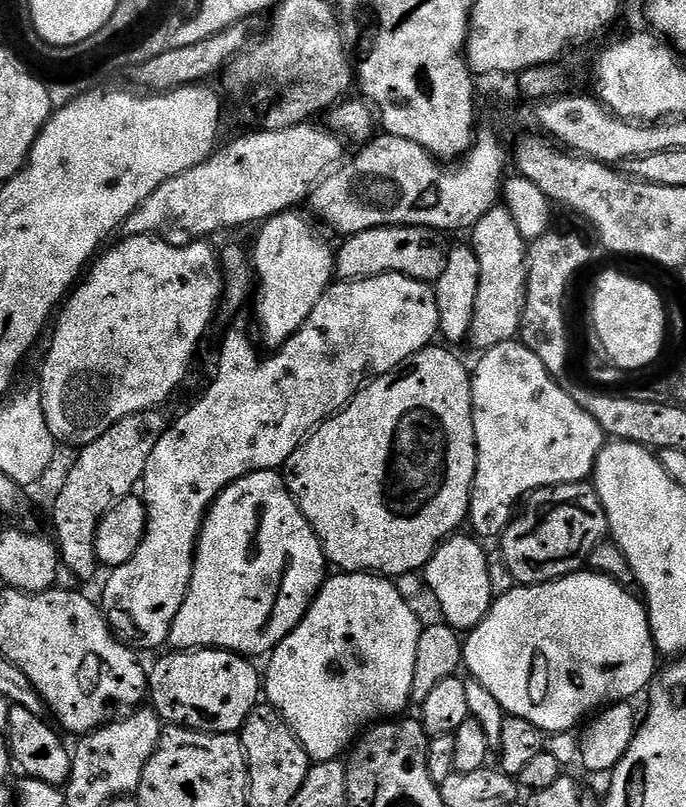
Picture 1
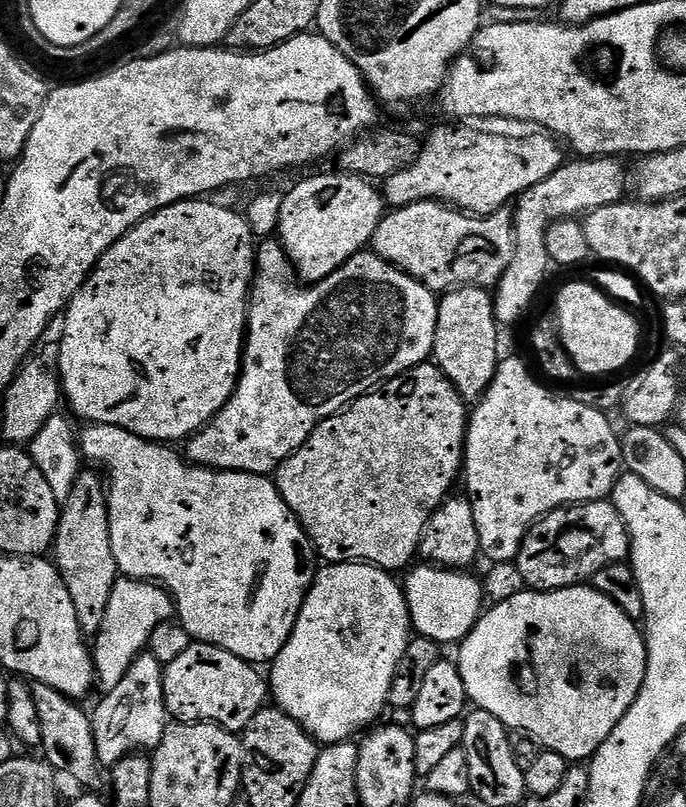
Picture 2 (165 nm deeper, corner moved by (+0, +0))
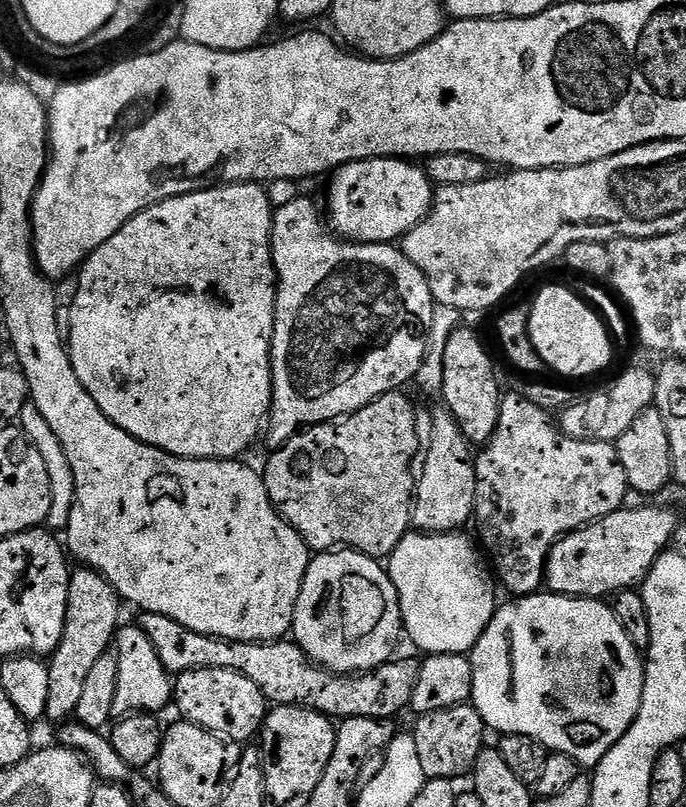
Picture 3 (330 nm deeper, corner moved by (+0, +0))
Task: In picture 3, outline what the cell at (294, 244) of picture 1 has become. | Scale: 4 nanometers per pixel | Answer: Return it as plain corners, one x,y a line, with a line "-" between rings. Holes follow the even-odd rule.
374,158
373,160
359,160
343,164
331,173
332,189
328,192
328,210
326,206
326,220
331,231
337,237
354,244
390,244
399,241
418,222
428,217
434,199
434,185
428,178
428,173
419,163
408,158

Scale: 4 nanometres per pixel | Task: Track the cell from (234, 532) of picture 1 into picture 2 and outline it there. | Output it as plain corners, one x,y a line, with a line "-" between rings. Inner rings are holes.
88,424
85,427
85,432
82,431
78,436
78,447
80,449
81,457
85,461
88,460
92,464
101,464
102,467
108,471
108,476
106,475
106,491
108,494
108,521
110,522
110,550
114,550
114,562
116,563
119,575
121,577
130,579
130,580
143,580
145,578
151,578
155,583
163,586
168,595
172,597
174,601
174,612
180,620
184,623
184,628
186,631
192,635
191,639
193,641
202,643
202,644
213,644
218,646
222,650
226,650
230,654
234,654
238,658
248,661
249,664
253,666
261,666
260,664
267,665
269,662
276,659
276,655
282,650
282,646
286,646
286,642
290,638
290,634
294,630
294,626
298,622
300,617
300,611
304,605
304,599
306,594
310,590
312,585
312,580
316,576
318,571
318,557
316,555
315,548
312,547
312,543
308,541
308,535
304,533
304,527
298,522
298,518
290,510
290,506
286,506
286,502
282,498
282,494
279,490
276,489
275,483
267,475
257,474
255,472
221,472
215,468
201,468
191,462
189,462
183,455
180,456
176,452
171,452
171,447
165,446
160,442
153,442
150,440
143,440
141,436
135,436
132,432
128,432
124,428
119,428
118,426
110,426
109,424

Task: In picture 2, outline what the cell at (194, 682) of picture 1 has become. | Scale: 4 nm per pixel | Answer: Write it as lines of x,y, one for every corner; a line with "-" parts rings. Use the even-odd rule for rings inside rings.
199,642
189,643
189,648
184,648
172,661
167,661
164,670
164,701
168,707
169,717
173,721
186,724
203,722
205,724
218,724
227,732
243,733
244,727
265,707
270,696
270,688
259,676
257,669
248,661
230,654
213,644

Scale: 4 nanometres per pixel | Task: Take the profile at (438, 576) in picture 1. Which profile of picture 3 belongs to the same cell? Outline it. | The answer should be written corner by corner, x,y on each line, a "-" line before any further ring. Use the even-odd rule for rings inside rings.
447,410
436,412
432,416
432,441
427,441
424,456
424,469
419,469
418,479
414,484
414,499
412,501
411,527
417,533
459,533
467,529
476,510
476,466
474,463
474,448
456,424
456,419

